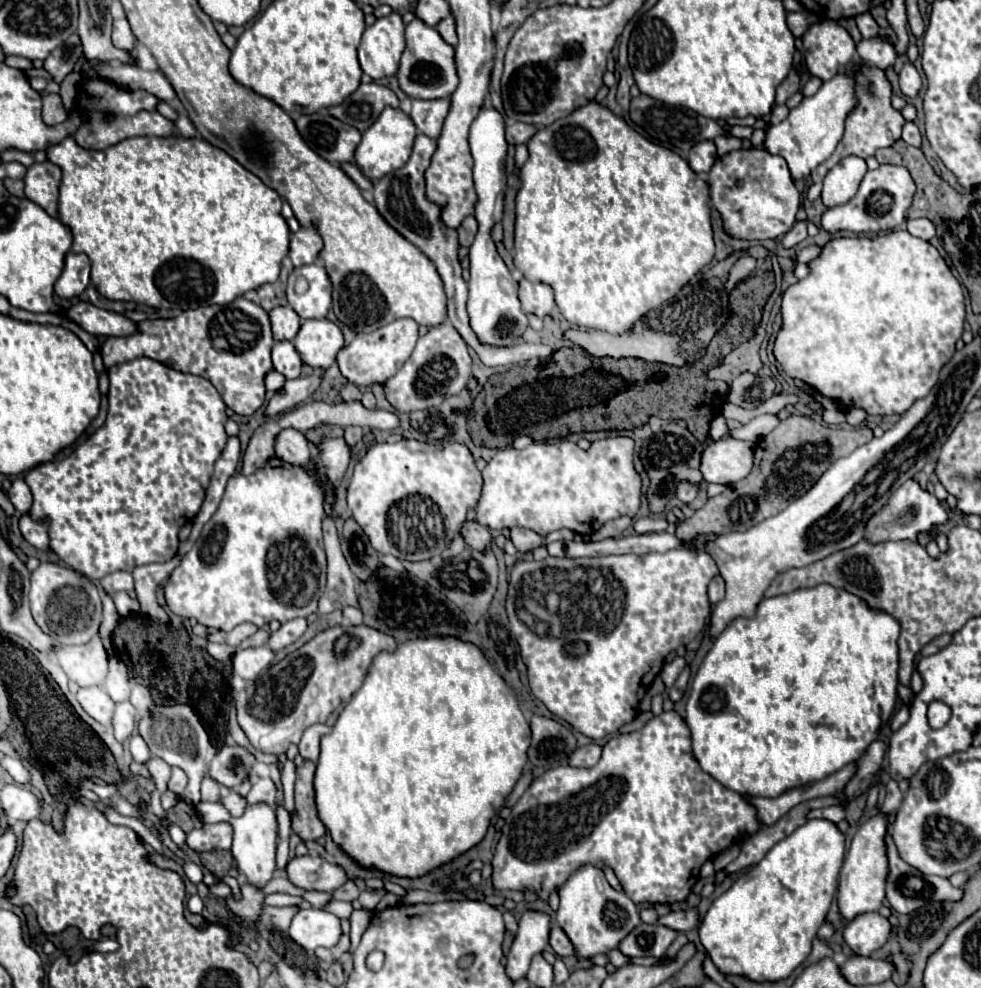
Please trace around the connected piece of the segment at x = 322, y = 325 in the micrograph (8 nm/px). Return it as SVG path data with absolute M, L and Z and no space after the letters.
M327 318L303 320L293 346L305 366L327 370L335 362L337 352L343 348L343 334L339 326Z

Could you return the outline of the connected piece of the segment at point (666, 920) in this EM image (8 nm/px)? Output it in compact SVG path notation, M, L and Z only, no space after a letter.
M689 910L689 912L669 912L665 916L659 918L659 924L669 926L677 932L687 932L691 928L697 926L697 910Z

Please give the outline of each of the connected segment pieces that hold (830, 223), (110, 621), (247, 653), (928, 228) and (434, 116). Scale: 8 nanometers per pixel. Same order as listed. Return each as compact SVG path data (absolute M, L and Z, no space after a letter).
M881 164L877 170L869 170L859 186L859 192L843 206L829 208L823 214L821 226L829 232L849 230L855 234L869 234L869 232L885 232L897 228L907 214L915 194L915 182L905 166L895 164Z
M101 594L101 600L103 600L103 624L99 628L99 636L109 638L111 632L115 630L115 626L119 624L121 616L119 616L119 612L117 612L117 608L115 608L109 594Z
M267 646L237 650L233 654L233 672L243 680L255 680L273 662L273 652Z
M917 218L917 220L907 220L907 230L923 240L931 240L935 238L935 226L931 220L927 218Z
M413 100L411 120L419 132L437 140L447 112L449 112L447 100Z

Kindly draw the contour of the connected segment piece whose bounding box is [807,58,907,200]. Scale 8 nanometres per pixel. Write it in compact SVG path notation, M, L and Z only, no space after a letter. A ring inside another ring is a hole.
M855 58L849 68L857 64L857 72L855 72L855 96L857 96L857 106L849 112L847 116L847 122L845 122L845 134L841 138L841 142L837 144L835 152L823 162L819 164L813 172L811 172L811 184L807 188L807 198L809 200L817 200L821 196L821 186L823 186L823 178L825 174L839 162L843 160L845 156L859 156L859 158L867 158L867 156L873 156L877 148L885 148L885 146L891 146L899 136L901 136L901 130L905 126L905 118L899 110L895 110L891 106L891 96L893 96L893 90L891 90L891 82L887 80L887 74L883 68L875 66L875 64L869 64L861 58Z

